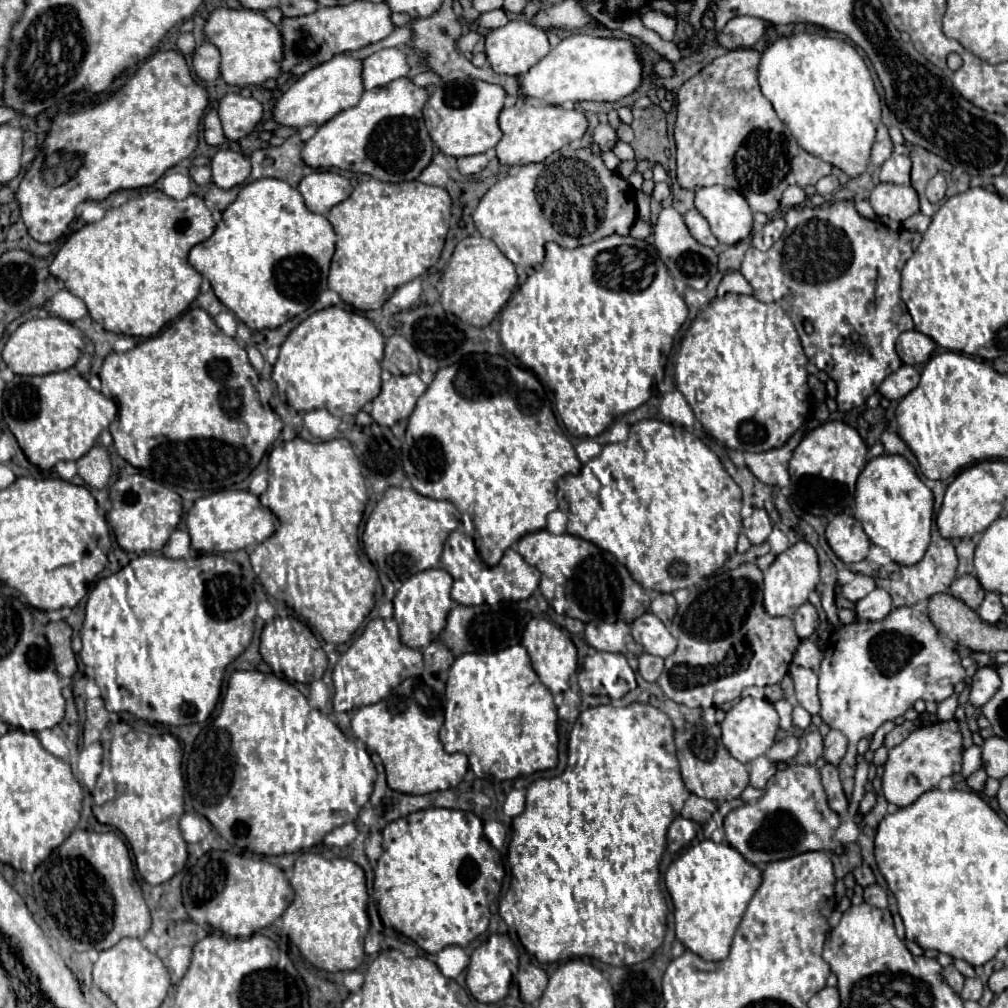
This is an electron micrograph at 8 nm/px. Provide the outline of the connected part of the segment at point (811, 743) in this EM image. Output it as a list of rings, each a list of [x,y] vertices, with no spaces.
[[[807,732],[799,738],[799,754],[795,756],[797,764],[815,764],[823,752],[823,736],[819,732]]]

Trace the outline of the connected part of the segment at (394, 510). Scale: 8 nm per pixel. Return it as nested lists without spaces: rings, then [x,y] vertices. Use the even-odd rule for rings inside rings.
[[[389,488],[367,518],[363,530],[363,548],[375,568],[383,570],[395,586],[409,576],[437,568],[443,542],[459,526],[459,510],[447,500],[433,500],[415,490]]]

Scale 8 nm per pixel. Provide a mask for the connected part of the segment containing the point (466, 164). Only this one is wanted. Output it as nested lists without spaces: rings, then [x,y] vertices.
[[[475,154],[475,156],[465,156],[465,158],[459,158],[457,160],[457,168],[463,176],[473,176],[473,174],[479,174],[485,166],[489,164],[487,156],[485,154]]]

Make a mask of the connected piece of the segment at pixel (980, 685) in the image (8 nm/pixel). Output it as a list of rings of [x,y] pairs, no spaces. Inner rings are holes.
[[[981,666],[977,674],[973,676],[969,702],[973,706],[983,706],[999,690],[999,686],[1001,686],[1001,680],[999,680],[997,670],[991,666]]]

